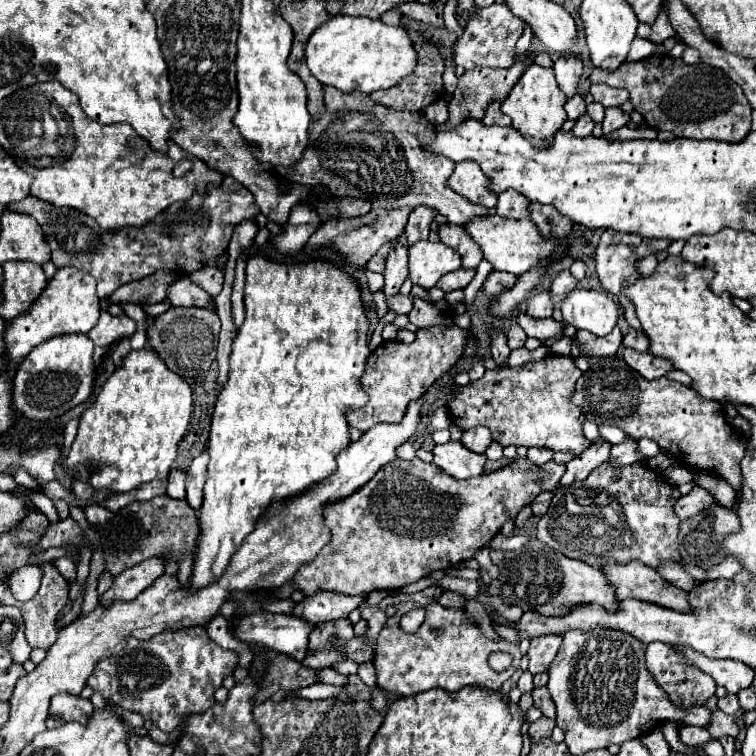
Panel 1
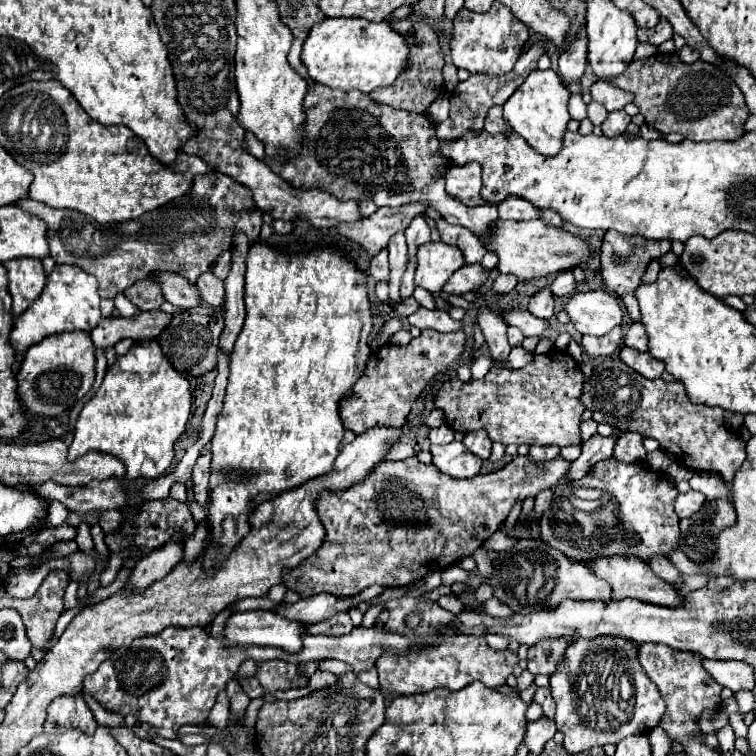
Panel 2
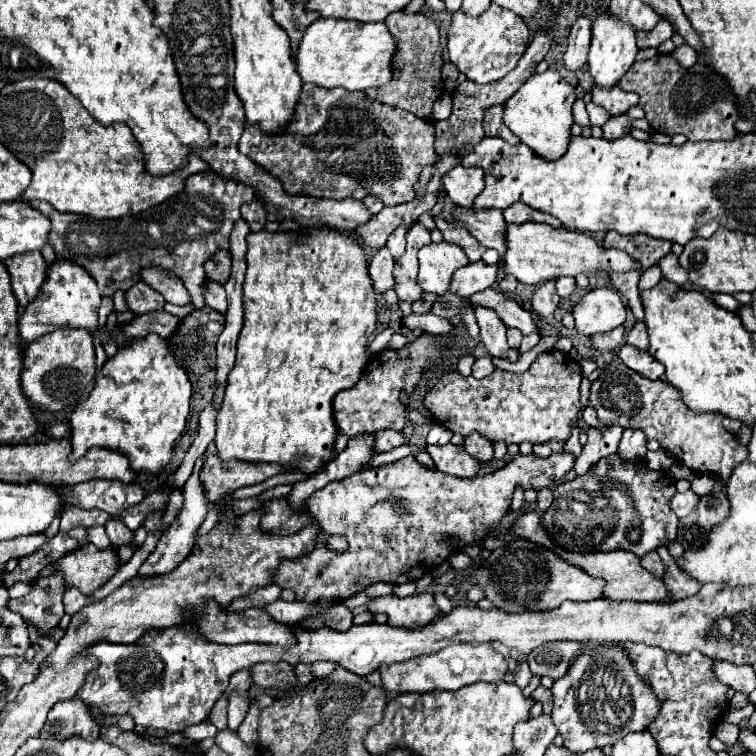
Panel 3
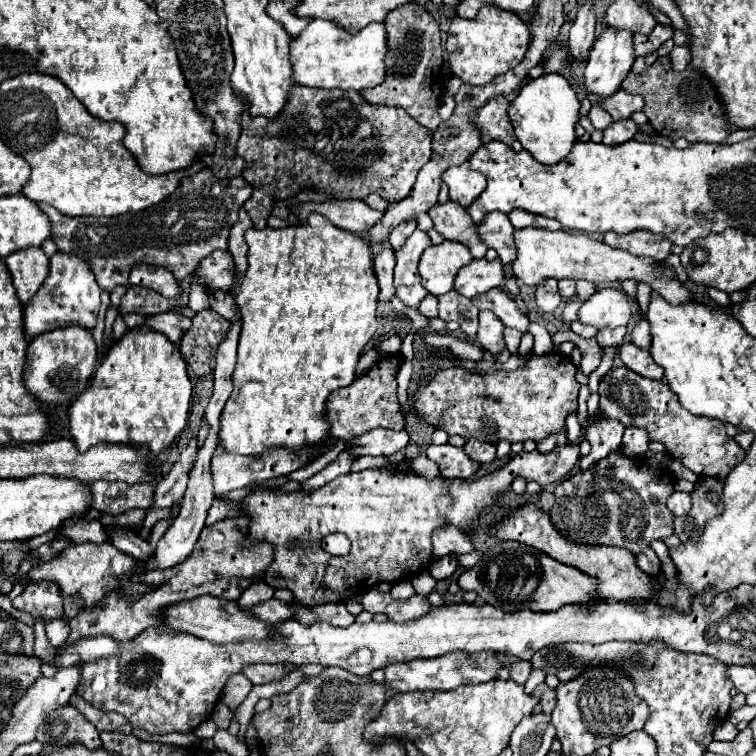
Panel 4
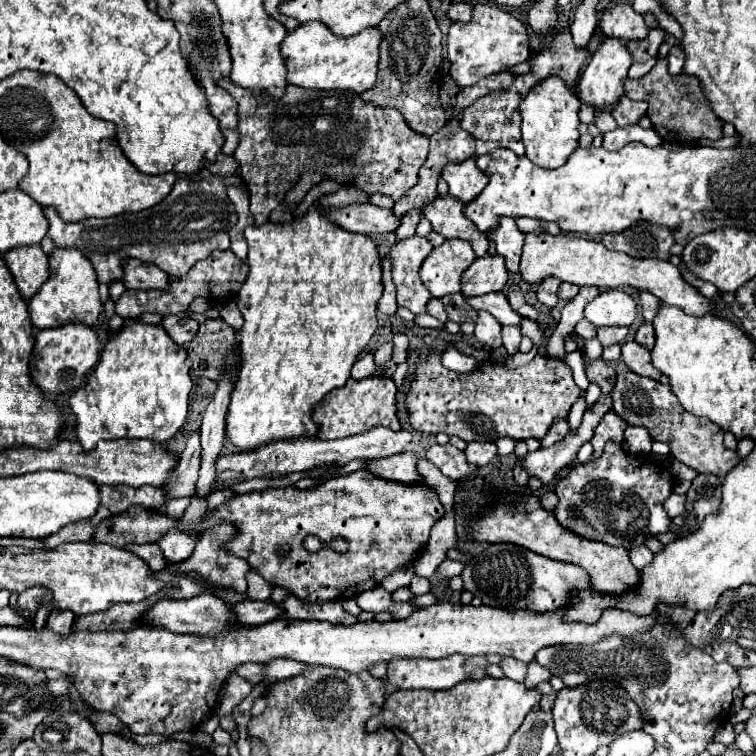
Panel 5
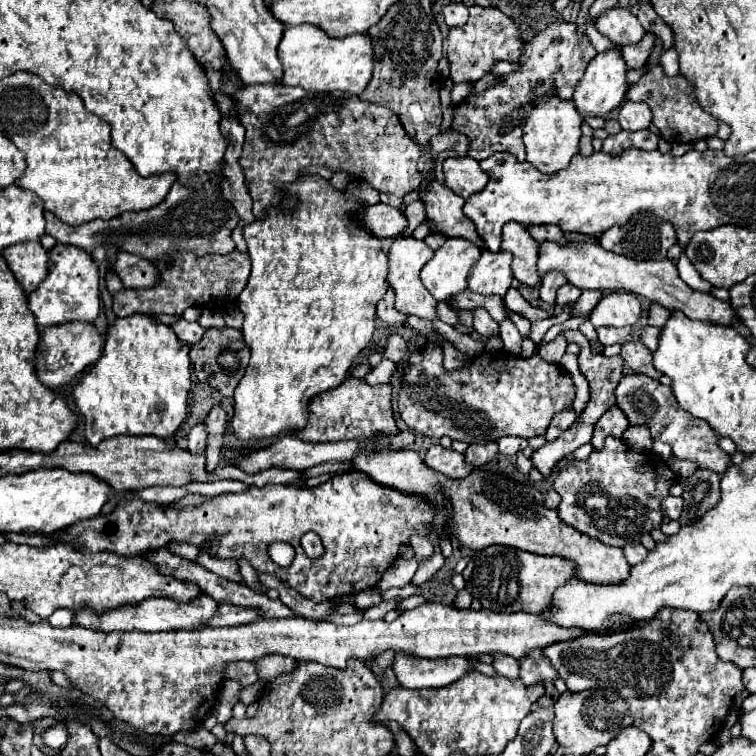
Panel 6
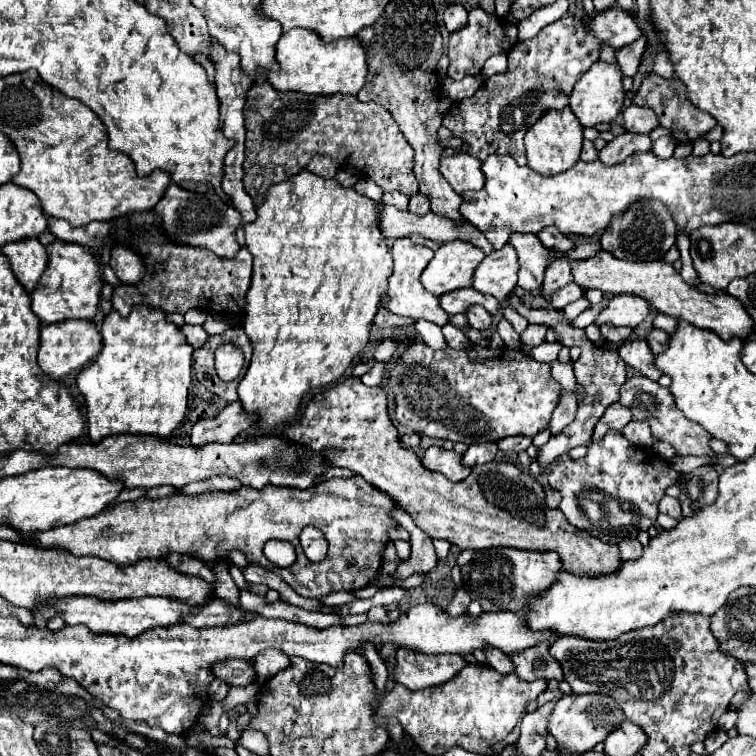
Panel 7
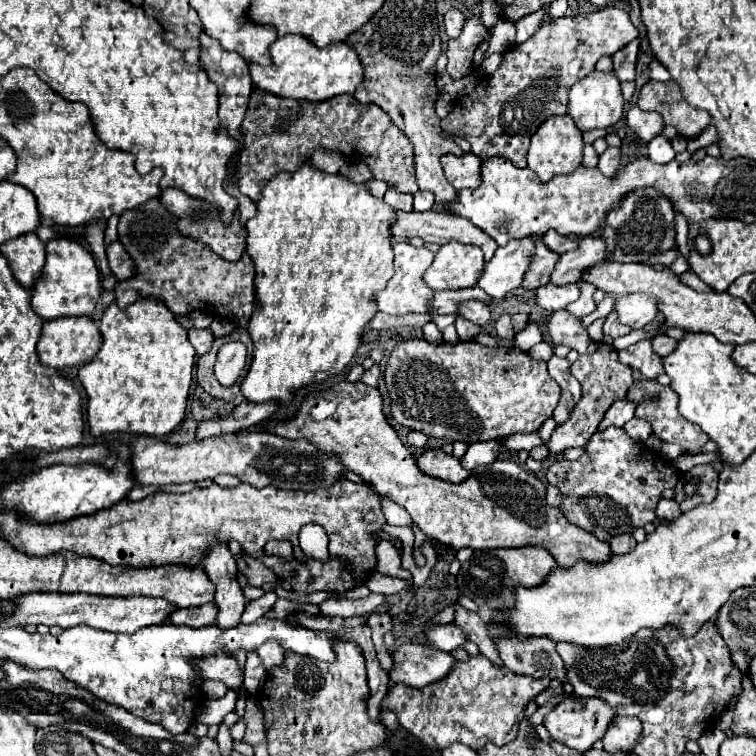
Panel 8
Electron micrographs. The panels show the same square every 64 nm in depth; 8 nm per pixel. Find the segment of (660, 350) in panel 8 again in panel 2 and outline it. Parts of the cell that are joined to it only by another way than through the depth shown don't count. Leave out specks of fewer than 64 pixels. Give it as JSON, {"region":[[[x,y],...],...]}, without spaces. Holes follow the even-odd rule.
{"region":[[[632,324],[624,336],[624,344],[630,348],[636,348],[640,352],[648,350],[648,336],[642,324]]]}

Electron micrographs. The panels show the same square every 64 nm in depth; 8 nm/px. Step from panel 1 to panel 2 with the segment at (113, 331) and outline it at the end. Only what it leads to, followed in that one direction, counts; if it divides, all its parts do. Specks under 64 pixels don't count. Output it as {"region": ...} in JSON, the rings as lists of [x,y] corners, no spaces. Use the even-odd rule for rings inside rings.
{"region":[[[150,310],[142,312],[134,318],[122,318],[122,316],[108,316],[102,318],[100,324],[90,332],[90,338],[96,348],[108,348],[114,346],[122,338],[132,338],[132,340],[150,340],[164,330],[168,324],[170,314],[164,314],[160,310]]]}

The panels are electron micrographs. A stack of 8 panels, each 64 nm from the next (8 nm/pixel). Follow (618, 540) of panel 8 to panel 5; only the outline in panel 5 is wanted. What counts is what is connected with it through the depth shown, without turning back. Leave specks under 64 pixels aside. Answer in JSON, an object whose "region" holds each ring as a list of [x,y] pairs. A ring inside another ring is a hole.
{"region":[[[638,546],[636,550],[630,550],[630,560],[638,570],[642,570],[644,566],[648,566],[654,560],[654,554],[646,546]]]}

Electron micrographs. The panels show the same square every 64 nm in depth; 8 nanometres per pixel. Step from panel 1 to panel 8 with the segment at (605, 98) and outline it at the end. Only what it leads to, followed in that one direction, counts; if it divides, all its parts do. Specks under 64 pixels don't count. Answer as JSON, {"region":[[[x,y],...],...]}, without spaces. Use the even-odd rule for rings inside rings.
{"region":[[[632,106],[628,110],[626,124],[630,126],[630,130],[636,136],[640,136],[646,142],[650,142],[652,138],[656,138],[662,132],[662,128],[664,128],[664,122],[662,122],[660,114],[656,114],[656,112],[644,112],[638,106]]]}

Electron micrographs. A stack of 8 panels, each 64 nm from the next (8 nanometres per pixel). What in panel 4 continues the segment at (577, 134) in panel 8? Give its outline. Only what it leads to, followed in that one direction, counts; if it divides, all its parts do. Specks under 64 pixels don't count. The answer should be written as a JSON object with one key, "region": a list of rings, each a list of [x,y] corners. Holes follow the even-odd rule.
{"region":[[[542,74],[520,88],[516,100],[508,108],[508,118],[516,138],[538,162],[556,164],[572,150],[572,144],[576,142],[574,126],[578,122],[578,110],[580,102],[568,80],[560,74]]]}

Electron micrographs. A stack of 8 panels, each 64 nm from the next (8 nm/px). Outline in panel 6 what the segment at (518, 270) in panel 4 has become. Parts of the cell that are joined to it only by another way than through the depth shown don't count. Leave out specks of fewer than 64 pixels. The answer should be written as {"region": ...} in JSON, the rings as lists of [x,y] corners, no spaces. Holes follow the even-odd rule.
{"region":[[[540,242],[538,250],[538,262],[536,262],[538,274],[544,276],[546,272],[560,272],[566,276],[566,280],[572,286],[578,288],[596,288],[602,292],[634,292],[640,294],[652,302],[662,304],[668,310],[680,310],[692,320],[710,320],[716,324],[732,324],[736,318],[734,310],[730,308],[730,302],[722,302],[714,298],[712,294],[696,292],[688,284],[682,282],[678,276],[678,268],[672,260],[632,260],[614,252],[604,250],[600,244],[590,244],[590,242]]]}

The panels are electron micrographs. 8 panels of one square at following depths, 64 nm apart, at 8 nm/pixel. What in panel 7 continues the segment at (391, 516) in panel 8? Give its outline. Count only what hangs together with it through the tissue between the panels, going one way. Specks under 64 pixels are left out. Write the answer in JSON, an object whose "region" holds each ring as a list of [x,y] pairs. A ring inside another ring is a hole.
{"region":[[[396,510],[394,516],[400,522],[400,526],[410,532],[412,556],[410,556],[410,560],[400,562],[396,566],[396,572],[390,576],[390,580],[392,582],[400,582],[400,580],[410,578],[416,572],[430,572],[436,566],[436,562],[438,562],[438,556],[436,556],[432,540],[414,524],[414,520],[412,520],[412,516],[408,512]]]}

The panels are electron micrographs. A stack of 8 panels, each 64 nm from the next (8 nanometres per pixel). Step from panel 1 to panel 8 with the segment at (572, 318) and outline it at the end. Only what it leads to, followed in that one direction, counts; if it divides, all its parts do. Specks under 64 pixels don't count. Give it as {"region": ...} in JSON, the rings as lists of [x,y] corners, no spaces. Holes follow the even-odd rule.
{"region":[[[628,294],[616,300],[614,312],[618,314],[618,322],[626,324],[630,328],[642,328],[644,324],[652,322],[658,308],[656,300],[646,294]]]}

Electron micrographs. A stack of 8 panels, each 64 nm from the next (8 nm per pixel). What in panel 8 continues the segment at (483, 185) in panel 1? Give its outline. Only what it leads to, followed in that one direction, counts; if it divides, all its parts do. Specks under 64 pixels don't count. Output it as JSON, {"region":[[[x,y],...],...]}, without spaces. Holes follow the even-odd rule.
{"region":[[[466,152],[462,156],[454,156],[454,154],[444,154],[440,158],[442,162],[442,168],[444,168],[444,174],[448,178],[448,182],[456,188],[456,190],[462,190],[462,188],[476,188],[480,186],[480,164],[482,160],[476,158],[474,154]]]}

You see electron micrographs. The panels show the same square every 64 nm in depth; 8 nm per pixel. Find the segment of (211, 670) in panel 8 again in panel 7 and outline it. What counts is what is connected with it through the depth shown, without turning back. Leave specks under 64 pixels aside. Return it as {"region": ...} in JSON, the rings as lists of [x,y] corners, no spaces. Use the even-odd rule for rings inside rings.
{"region":[[[232,658],[232,662],[220,662],[220,666],[216,666],[216,678],[224,680],[228,686],[248,686],[254,676],[256,672],[252,662],[240,662]]]}

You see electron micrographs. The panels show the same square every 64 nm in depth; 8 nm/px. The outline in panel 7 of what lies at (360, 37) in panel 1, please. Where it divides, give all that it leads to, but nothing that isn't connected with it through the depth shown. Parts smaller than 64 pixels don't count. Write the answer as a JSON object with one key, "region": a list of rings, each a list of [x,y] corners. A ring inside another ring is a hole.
{"region":[[[292,28],[282,34],[276,44],[276,60],[280,64],[278,74],[266,78],[276,90],[296,90],[304,94],[358,94],[366,84],[368,62],[366,50],[356,36],[324,42],[316,32],[306,28]]]}

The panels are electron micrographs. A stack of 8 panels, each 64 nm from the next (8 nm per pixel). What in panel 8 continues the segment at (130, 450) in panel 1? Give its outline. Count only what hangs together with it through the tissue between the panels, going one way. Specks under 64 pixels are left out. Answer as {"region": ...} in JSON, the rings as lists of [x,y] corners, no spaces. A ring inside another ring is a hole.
{"region":[[[138,298],[128,310],[110,304],[102,316],[100,332],[100,352],[78,370],[78,380],[88,396],[86,416],[92,438],[106,434],[170,434],[184,418],[196,356],[186,328],[176,322],[162,302]]]}

